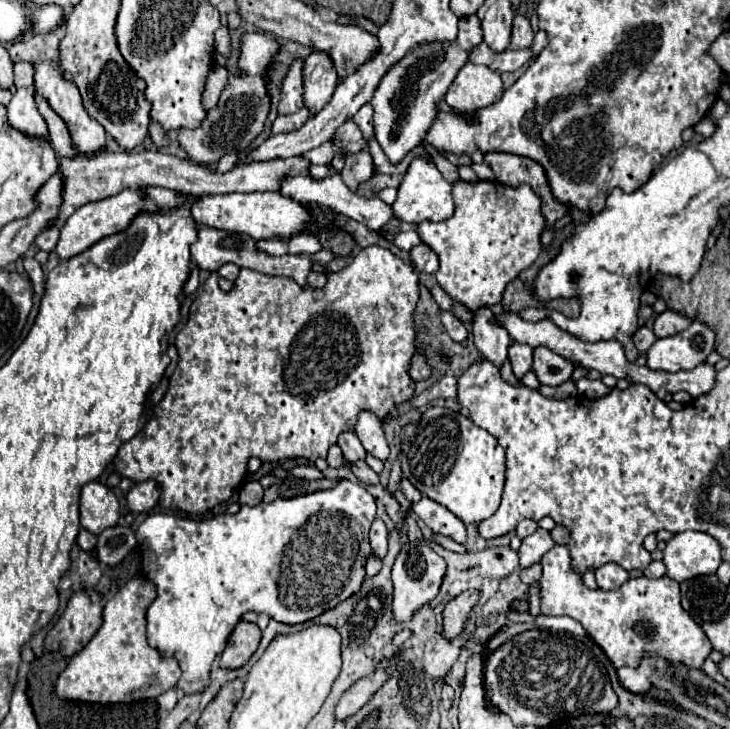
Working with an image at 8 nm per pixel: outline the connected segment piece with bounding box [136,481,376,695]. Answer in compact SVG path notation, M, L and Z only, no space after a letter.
M340 481L334 489L328 489L328 491L316 491L316 493L294 497L294 499L276 499L270 505L268 503L260 503L256 507L240 505L240 511L236 515L226 513L226 515L218 515L218 517L208 519L208 521L192 521L192 519L182 519L182 517L176 517L176 515L162 515L162 513L148 515L136 531L136 539L138 539L138 543L142 544L142 551L144 551L142 569L144 569L146 577L156 585L156 599L148 607L148 613L146 613L146 621L148 621L146 637L148 637L148 645L154 647L162 657L174 657L180 663L182 677L176 683L176 689L178 691L182 689L184 695L192 695L192 693L202 693L210 685L212 663L224 651L230 633L234 631L236 623L242 619L244 613L248 613L248 611L266 613L280 623L298 625L298 623L306 623L306 621L318 617L320 613L326 613L328 609L334 609L336 605L340 605L342 601L346 601L348 597L358 593L360 585L362 585L362 579L366 575L364 565L366 565L366 559L370 557L368 529L374 521L374 515L376 515L374 497L364 487L360 487L352 481Z

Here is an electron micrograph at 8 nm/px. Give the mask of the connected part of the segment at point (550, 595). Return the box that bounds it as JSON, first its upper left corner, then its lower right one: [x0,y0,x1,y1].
[540,545,714,669]

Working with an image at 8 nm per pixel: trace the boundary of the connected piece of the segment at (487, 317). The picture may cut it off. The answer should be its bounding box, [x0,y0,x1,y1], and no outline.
[472,307,512,367]

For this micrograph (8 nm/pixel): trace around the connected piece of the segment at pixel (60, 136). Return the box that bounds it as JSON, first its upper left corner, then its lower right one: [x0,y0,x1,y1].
[36,97,100,159]

